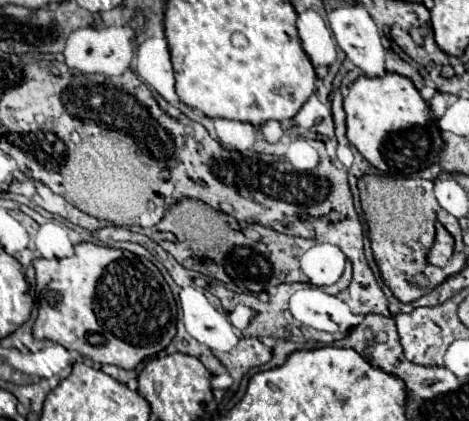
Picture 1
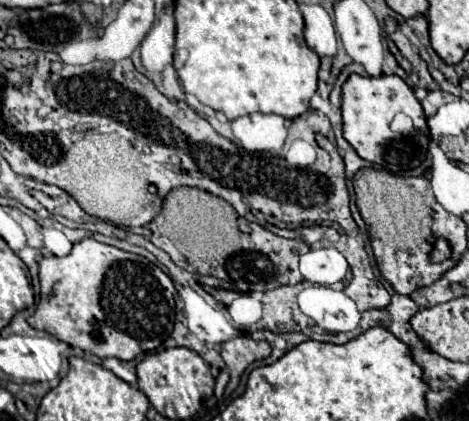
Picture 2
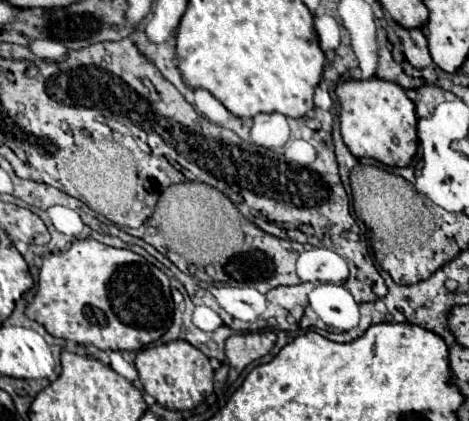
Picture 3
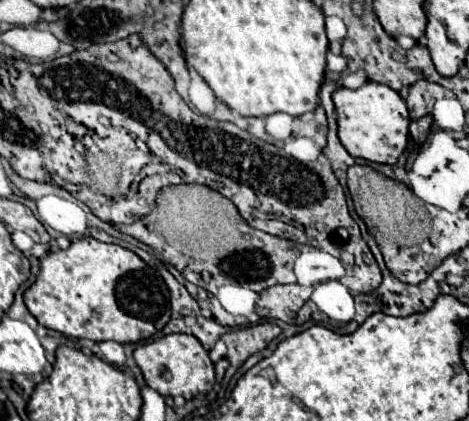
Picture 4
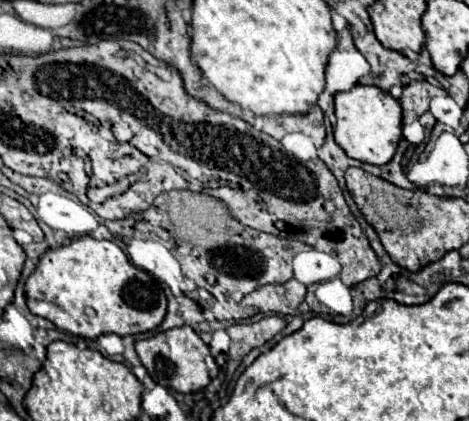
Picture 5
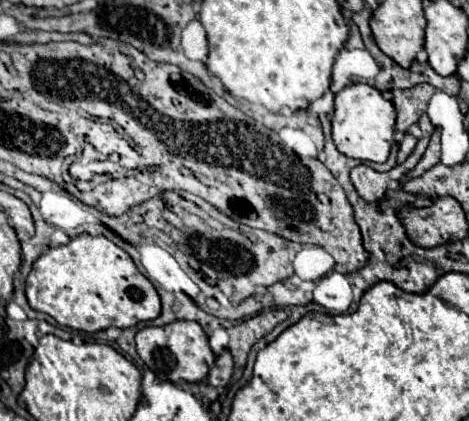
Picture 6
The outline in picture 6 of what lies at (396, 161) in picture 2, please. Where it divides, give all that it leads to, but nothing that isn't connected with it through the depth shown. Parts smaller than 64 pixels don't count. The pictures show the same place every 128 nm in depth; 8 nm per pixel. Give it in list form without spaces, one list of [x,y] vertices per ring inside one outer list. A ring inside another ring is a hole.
[[[350,84],[336,94],[336,112],[332,120],[332,138],[336,148],[348,158],[386,162],[394,144],[394,124],[396,110],[390,100],[386,100],[376,88],[368,84]]]

